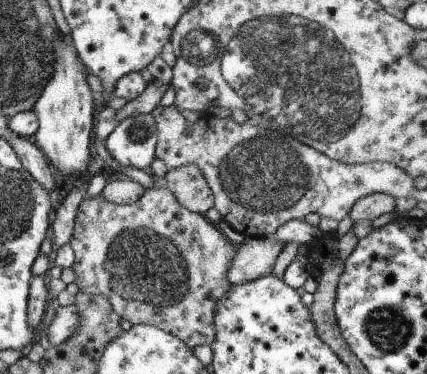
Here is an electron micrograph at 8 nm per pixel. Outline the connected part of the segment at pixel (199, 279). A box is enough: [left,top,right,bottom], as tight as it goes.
[70,176,237,350]

